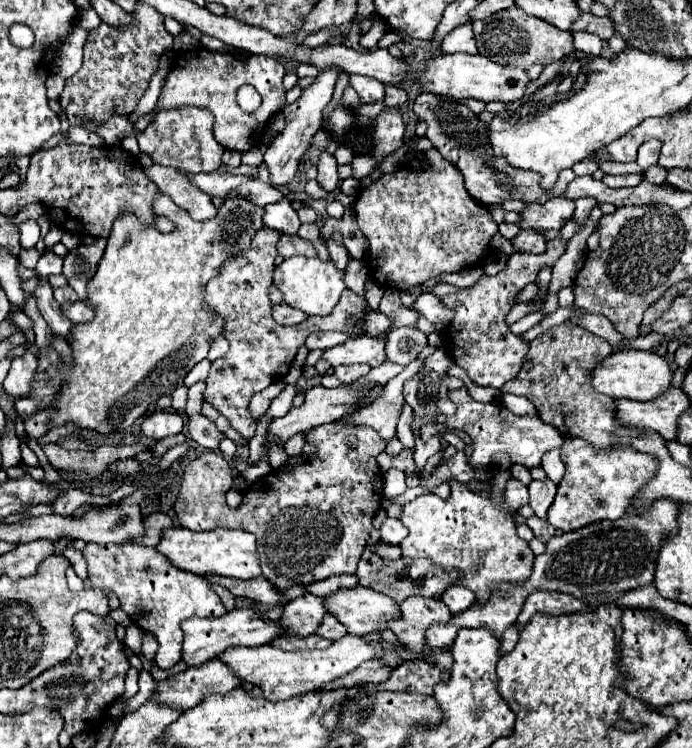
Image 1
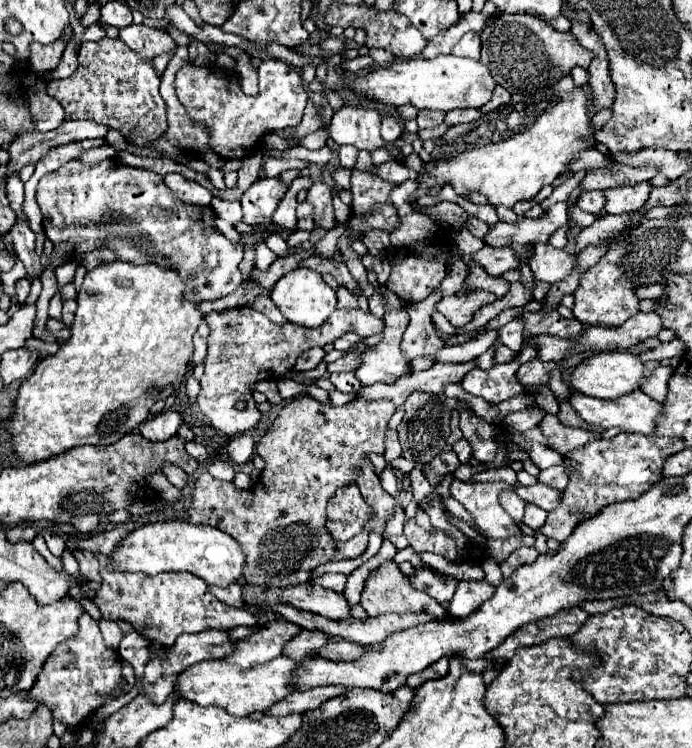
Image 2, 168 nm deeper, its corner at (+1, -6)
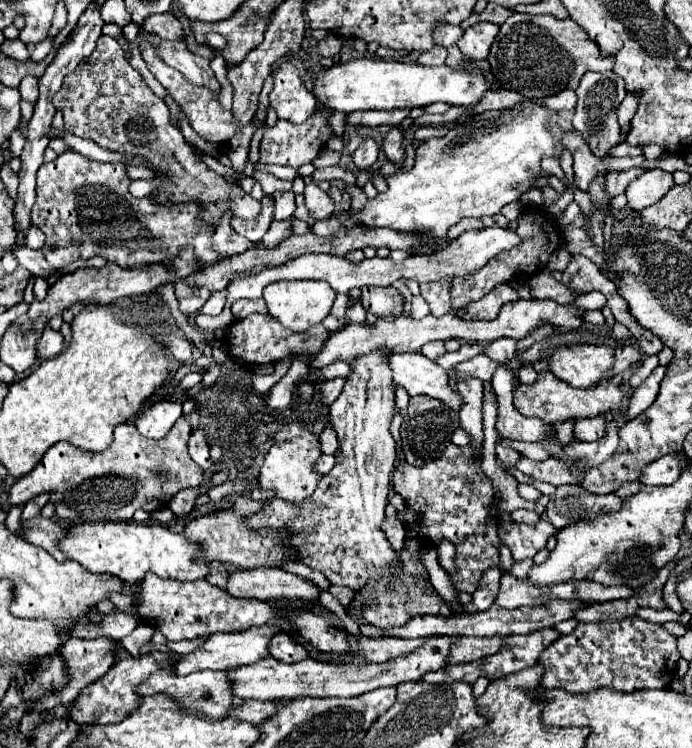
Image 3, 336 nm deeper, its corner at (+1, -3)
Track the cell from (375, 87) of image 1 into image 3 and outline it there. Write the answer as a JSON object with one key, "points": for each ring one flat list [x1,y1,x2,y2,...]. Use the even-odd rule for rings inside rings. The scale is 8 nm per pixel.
{"points":[[364,137,364,143,354,151,352,161,358,169,368,169,378,159,378,143,372,137]]}

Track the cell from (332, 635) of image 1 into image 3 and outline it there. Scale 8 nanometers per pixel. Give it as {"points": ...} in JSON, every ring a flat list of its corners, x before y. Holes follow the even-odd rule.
{"points":[[276,633,270,639,270,655,278,661,294,663,308,657,308,651,300,643,296,643,288,633]]}

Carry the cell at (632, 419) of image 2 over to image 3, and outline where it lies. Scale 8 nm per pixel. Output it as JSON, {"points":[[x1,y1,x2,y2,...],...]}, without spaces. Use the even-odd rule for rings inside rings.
{"points":[[550,371,538,373,538,379,530,385,518,385,514,389,514,407,526,417,540,417,546,423,562,423,566,419,584,419,596,417,598,413,618,413,624,407,624,393,612,381,604,381,602,385,594,385,594,389,574,389,568,383,554,377]]}

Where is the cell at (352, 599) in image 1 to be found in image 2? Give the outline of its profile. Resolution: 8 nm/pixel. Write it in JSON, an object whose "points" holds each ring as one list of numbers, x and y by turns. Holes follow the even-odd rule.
{"points":[[310,582,290,586,290,588,266,588,256,586,246,592,246,604,276,604,286,602,294,608,302,608,314,614,320,614,330,620,348,620,350,618,350,602,344,594,338,594,334,590,326,590,322,586,314,586]]}

